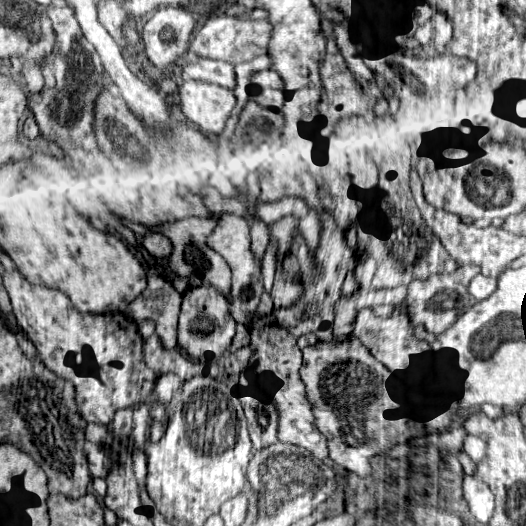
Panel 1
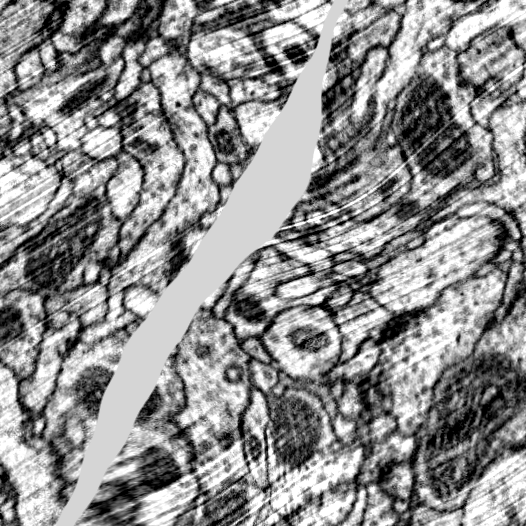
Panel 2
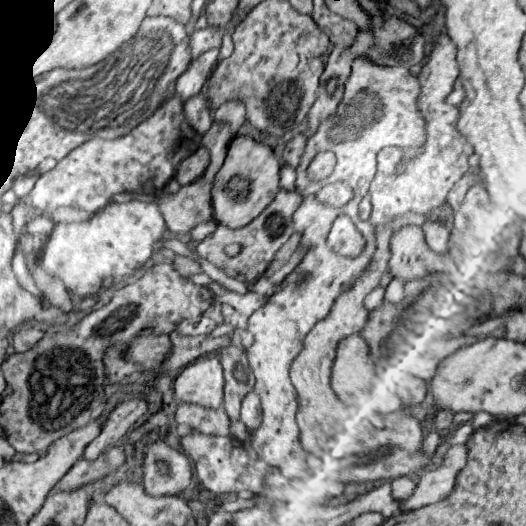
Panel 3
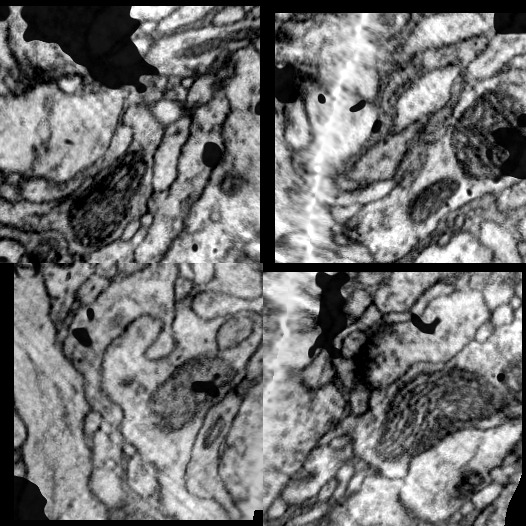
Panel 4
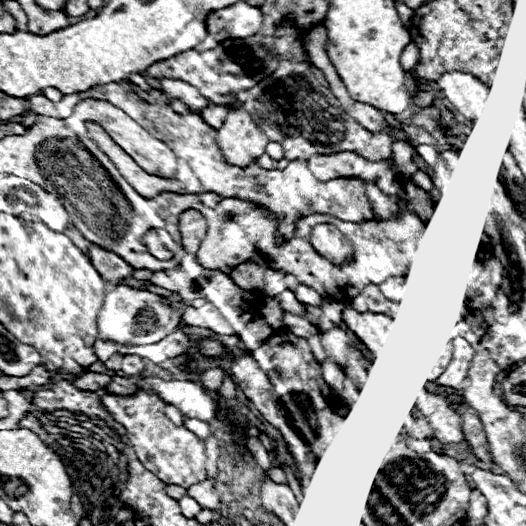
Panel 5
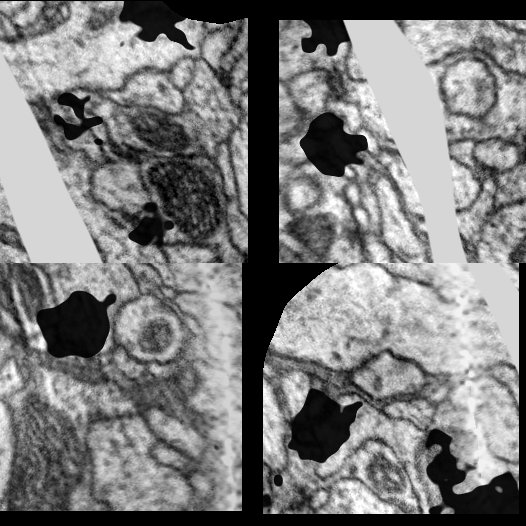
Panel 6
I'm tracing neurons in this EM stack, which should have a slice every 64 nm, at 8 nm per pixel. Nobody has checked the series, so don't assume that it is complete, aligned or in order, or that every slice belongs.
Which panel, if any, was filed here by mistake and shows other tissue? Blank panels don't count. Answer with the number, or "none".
none

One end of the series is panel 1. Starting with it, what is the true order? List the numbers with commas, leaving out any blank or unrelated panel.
1, 2, 3, 4, 5, 6

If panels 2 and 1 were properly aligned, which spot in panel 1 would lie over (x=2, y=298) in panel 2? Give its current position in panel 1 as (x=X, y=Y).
(x=448, y=276)

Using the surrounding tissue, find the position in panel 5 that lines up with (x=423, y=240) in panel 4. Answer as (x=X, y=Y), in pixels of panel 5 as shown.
(x=260, y=411)

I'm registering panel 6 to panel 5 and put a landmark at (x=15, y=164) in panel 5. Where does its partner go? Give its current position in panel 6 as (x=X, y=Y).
(x=400, y=450)

